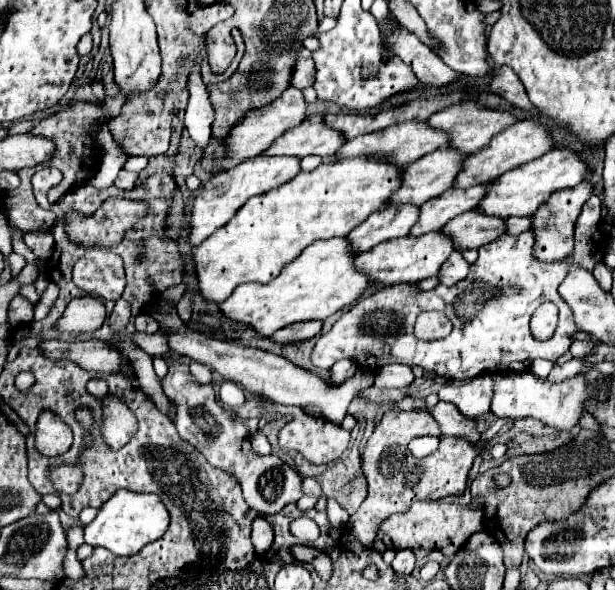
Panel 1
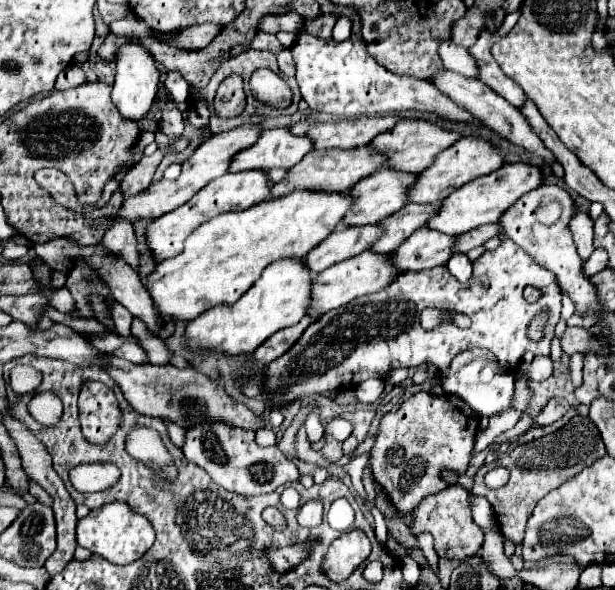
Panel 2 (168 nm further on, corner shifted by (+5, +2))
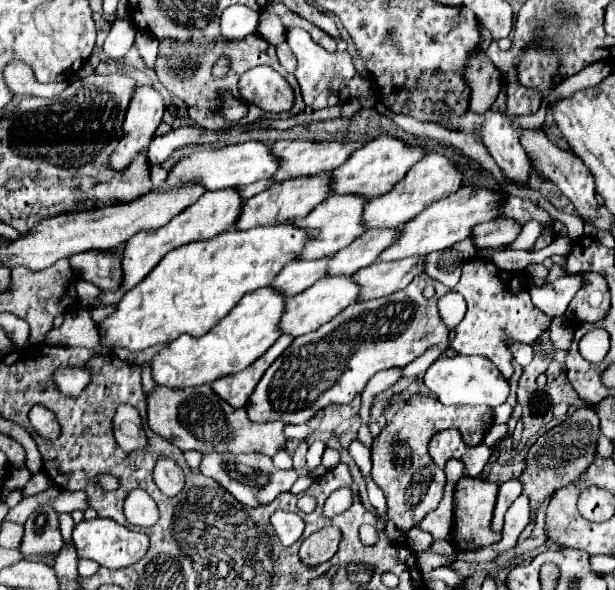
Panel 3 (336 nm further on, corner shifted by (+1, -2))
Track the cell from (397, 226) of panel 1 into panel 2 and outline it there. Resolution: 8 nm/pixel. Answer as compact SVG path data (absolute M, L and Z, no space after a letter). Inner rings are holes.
M376 224L368 228L338 228L306 254L304 266L318 274L336 262L364 252L374 240L378 240Z

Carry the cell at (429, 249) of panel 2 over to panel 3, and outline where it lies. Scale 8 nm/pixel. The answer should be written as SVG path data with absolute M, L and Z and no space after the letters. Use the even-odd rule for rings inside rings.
M410 256L394 262L380 262L358 270L354 280L362 286L362 294L358 300L372 300L380 296L388 296L400 288L406 288L412 278L424 272L426 256Z

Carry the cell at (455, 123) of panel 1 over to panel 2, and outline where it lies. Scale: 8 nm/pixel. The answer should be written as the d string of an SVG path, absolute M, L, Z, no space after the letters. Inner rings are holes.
M400 120L394 128L382 132L380 136L376 136L370 146L376 152L382 152L386 156L386 166L388 170L396 170L396 172L408 172L408 174L418 174L422 172L422 168L426 168L426 164L430 164L430 160L434 160L434 156L442 150L448 148L450 144L454 144L460 138L460 134L444 130L438 124L432 122L424 122L424 120Z

